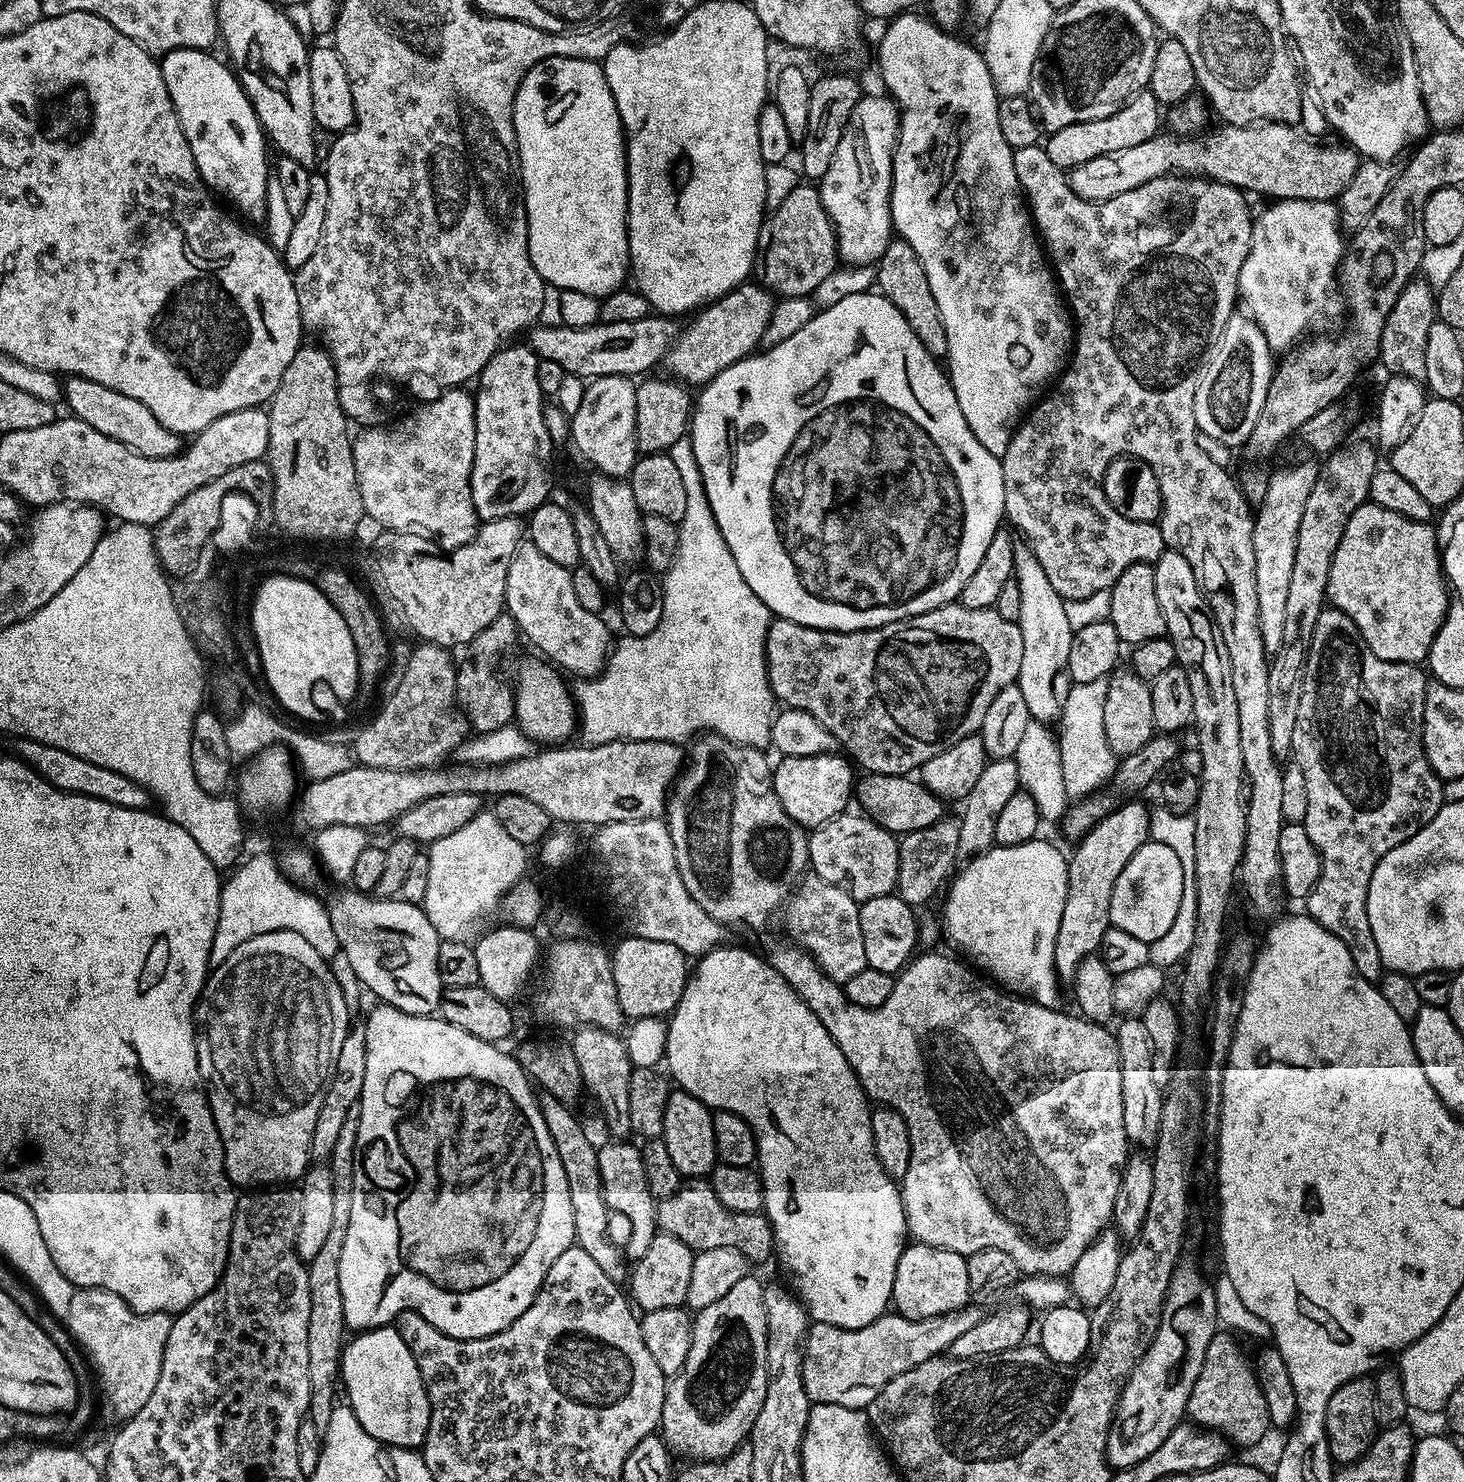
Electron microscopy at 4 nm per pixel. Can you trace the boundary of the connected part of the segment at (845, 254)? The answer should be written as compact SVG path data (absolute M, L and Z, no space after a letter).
M881 94L881 96L861 95L859 102L856 103L852 111L852 116L848 120L848 125L844 128L844 133L838 142L838 150L834 154L834 158L826 170L826 174L818 181L820 197L824 203L824 209L828 212L829 218L832 219L832 224L836 228L838 256L845 265L875 265L886 250L888 244L894 239L894 229L892 227L892 159L896 153L896 140L898 137L900 137L900 109L896 107L895 100L884 94Z

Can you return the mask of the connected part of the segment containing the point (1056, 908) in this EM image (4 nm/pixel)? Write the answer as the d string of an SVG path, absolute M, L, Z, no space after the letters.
M1033 838L1024 844L993 846L971 857L968 865L957 874L944 900L944 932L949 942L957 944L966 955L976 956L975 967L981 973L989 972L984 974L1001 989L1012 994L1026 994L1027 999L1035 1004L1056 1008L1061 981L1056 975L1054 946L1062 922L1062 906L1066 906L1068 860L1054 845L1040 839Z

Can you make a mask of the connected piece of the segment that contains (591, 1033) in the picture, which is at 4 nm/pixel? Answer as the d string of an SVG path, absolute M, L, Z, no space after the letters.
M587 1026L577 1027L571 1036L570 1047L574 1054L574 1062L578 1062L580 1078L587 1095L589 1092L596 1099L596 1104L600 1107L601 1114L604 1115L605 1126L616 1135L613 1137L627 1137L624 1135L629 1135L630 1132L628 1086L634 1067L628 1056L627 1043L615 1032Z

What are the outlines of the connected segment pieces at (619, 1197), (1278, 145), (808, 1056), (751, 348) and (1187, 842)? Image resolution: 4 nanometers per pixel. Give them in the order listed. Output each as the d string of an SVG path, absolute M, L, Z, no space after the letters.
M612 1142L616 1144L600 1144L596 1157L598 1158L598 1170L600 1171L600 1188L604 1191L604 1201L608 1203L609 1209L613 1213L616 1212L620 1216L624 1216L624 1220L626 1223L629 1224L630 1227L632 1227L632 1237L629 1238L628 1240L628 1252L626 1248L626 1256L629 1261L634 1262L638 1258L642 1258L642 1254L646 1254L646 1249L650 1247L650 1242L653 1240L655 1236L658 1235L658 1229L656 1226L656 1206L657 1206L657 1201L653 1200L652 1195L650 1194L650 1190L646 1186L646 1172L642 1170L642 1160L640 1158L640 1148L637 1147L637 1145L632 1145L632 1144L624 1144L628 1142Z
M1266 120L1258 124L1247 124L1246 126L1234 126L1233 124L1224 124L1220 128L1213 127L1211 130L1205 130L1199 134L1157 134L1151 136L1146 142L1138 142L1138 146L1126 146L1126 150L1110 150L1110 154L1102 154L1098 158L1090 158L1090 162L1082 162L1077 168L1071 169L1067 173L1068 184L1080 196L1081 200L1109 200L1110 198L1118 198L1118 194L1126 194L1126 190L1138 190L1138 186L1142 186L1146 182L1150 182L1154 178L1162 178L1169 174L1179 174L1182 176L1203 176L1210 180L1217 180L1223 184L1232 184L1235 188L1243 190L1245 193L1253 194L1257 192L1260 196L1272 196L1273 201L1278 200L1330 200L1335 201L1342 194L1342 190L1346 190L1346 186L1350 183L1350 178L1354 178L1356 167L1360 165L1361 157L1357 155L1351 147L1336 144L1315 144L1312 140L1307 140L1293 125L1283 123L1279 120Z
M728 947L713 948L711 952L699 957L691 969L682 998L667 1021L668 1037L664 1047L664 1060L669 1068L667 1071L670 1076L672 1071L671 1079L676 1079L680 1083L677 1085L683 1091L698 1098L708 1105L709 1109L738 1114L752 1127L756 1139L758 1175L764 1191L762 1212L768 1217L768 1225L772 1227L774 1256L775 1259L780 1259L781 1266L788 1271L793 1284L791 1287L804 1305L805 1312L818 1324L829 1324L835 1328L861 1328L885 1315L892 1298L898 1258L905 1250L908 1236L908 1223L904 1217L904 1201L900 1198L900 1188L897 1181L884 1172L874 1150L870 1101L864 1095L864 1087L857 1080L850 1062L846 1062L834 1038L826 1034L826 1026L818 1022L814 1010L810 1010L810 1006L806 1006L806 1002L798 998L798 994L786 983L782 974L775 972L763 955L755 956L744 948Z
M745 282L737 286L733 292L727 292L716 303L707 305L695 317L696 322L690 328L685 327L676 337L672 349L666 357L666 365L668 364L669 370L672 371L669 373L688 386L709 384L718 374L722 374L722 370L734 366L745 356L753 355L761 347L766 334L766 326L770 326L770 318L776 306L777 301L774 299L773 293L756 282Z
M1160 806L1160 809L1153 811L1150 816L1151 839L1162 842L1178 854L1178 862L1182 862L1182 874L1184 875L1184 897L1182 906L1178 906L1178 918L1174 918L1174 926L1166 930L1162 938L1158 938L1153 944L1148 945L1148 963L1156 968L1171 970L1172 967L1183 965L1190 945L1194 942L1194 930L1196 929L1196 911L1198 910L1198 878L1194 868L1194 826L1195 819L1183 812L1174 812L1167 806Z

